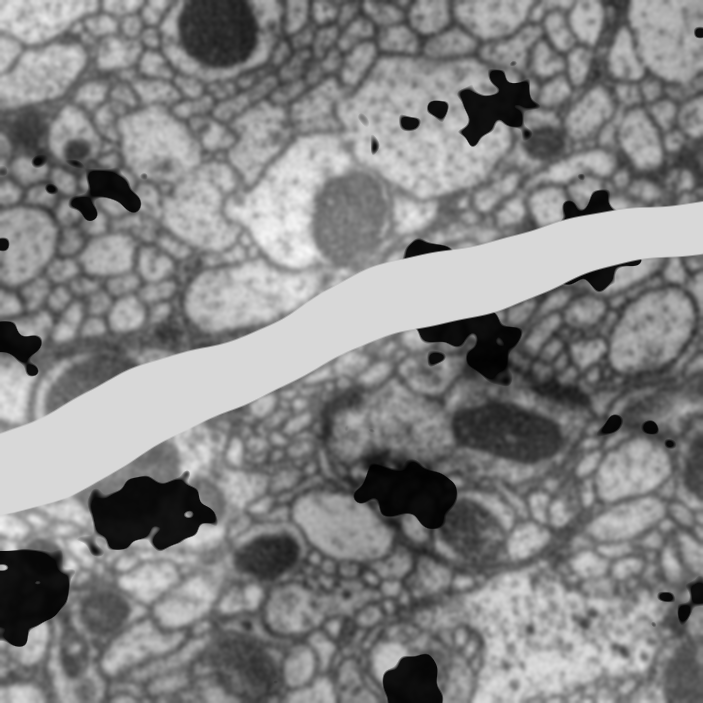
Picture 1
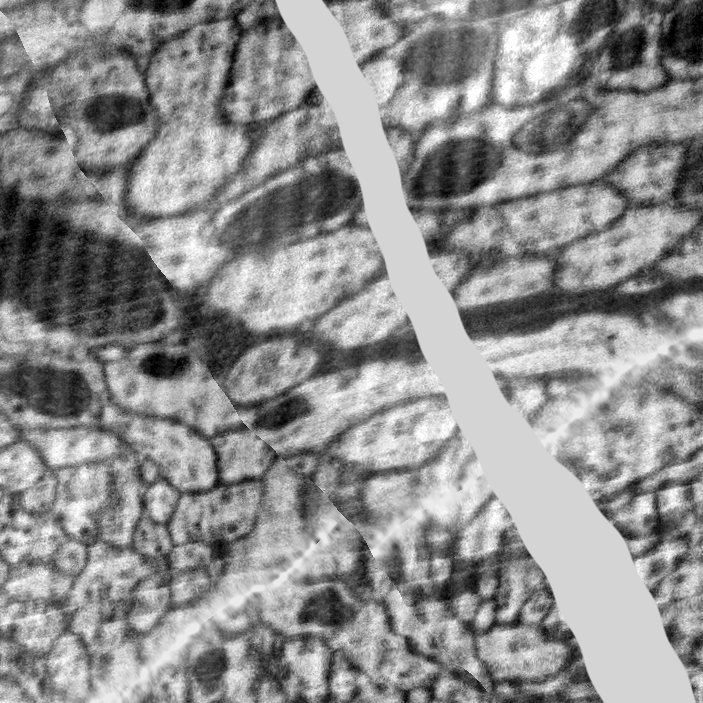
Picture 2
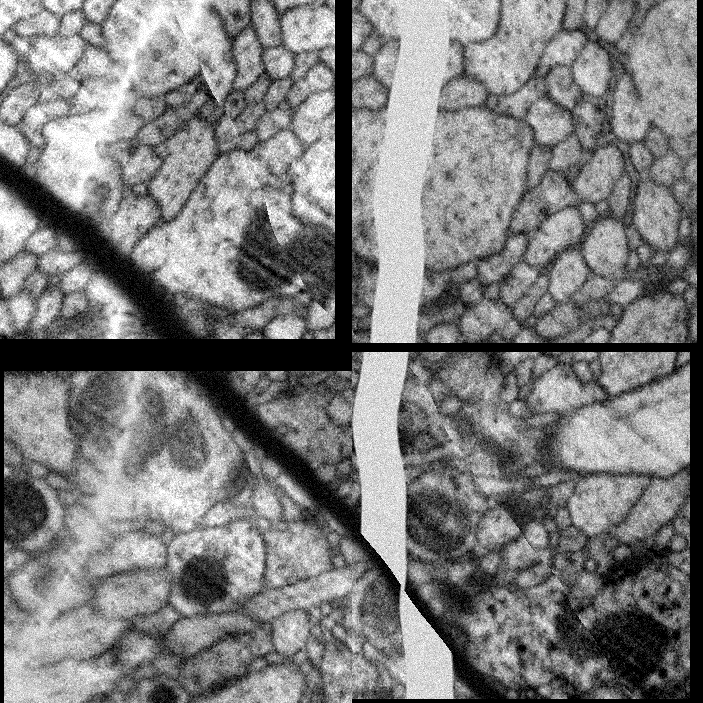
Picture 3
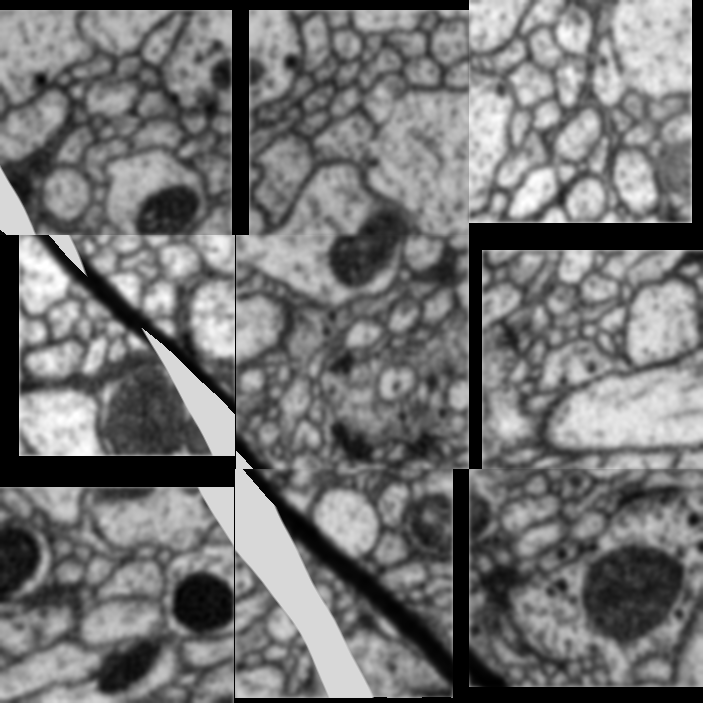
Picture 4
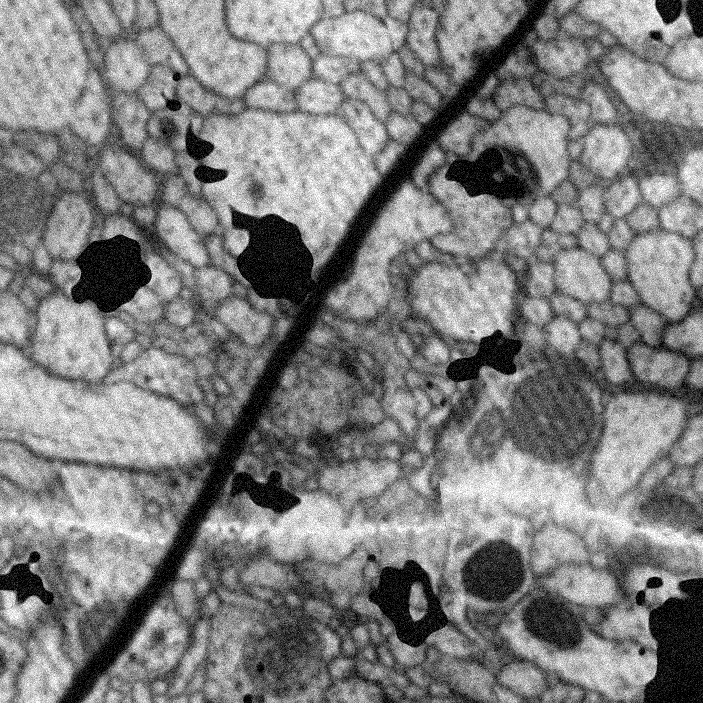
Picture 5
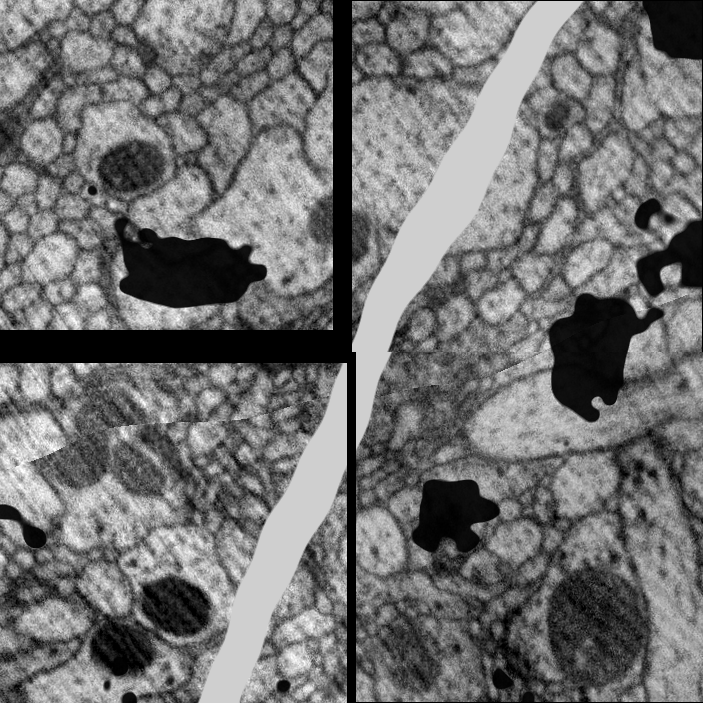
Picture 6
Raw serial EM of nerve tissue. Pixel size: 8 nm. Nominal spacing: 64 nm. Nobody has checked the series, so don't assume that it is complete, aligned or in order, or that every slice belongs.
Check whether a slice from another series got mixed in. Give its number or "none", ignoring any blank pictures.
2

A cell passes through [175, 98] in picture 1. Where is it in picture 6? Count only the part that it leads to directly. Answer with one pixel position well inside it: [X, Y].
[132, 90]

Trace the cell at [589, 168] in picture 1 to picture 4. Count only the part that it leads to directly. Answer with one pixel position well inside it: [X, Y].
[540, 186]

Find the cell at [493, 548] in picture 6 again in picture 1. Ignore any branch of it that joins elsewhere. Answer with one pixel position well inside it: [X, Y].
[528, 538]

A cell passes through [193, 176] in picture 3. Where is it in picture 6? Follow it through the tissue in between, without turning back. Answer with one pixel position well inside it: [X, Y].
[227, 122]

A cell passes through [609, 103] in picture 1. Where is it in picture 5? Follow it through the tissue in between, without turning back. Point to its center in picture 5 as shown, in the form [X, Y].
[135, 186]

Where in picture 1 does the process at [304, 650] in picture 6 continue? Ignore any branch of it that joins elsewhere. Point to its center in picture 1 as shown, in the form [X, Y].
[298, 666]

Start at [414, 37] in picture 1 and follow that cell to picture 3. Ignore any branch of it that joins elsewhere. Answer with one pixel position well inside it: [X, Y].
[365, 93]

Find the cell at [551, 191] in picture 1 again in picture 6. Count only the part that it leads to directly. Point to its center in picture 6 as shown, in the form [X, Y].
[585, 260]

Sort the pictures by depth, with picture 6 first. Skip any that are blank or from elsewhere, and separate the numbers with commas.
6, 5, 4, 3, 1

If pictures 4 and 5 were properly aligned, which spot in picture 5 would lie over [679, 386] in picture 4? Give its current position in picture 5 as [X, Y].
[53, 397]

